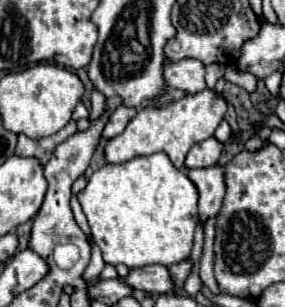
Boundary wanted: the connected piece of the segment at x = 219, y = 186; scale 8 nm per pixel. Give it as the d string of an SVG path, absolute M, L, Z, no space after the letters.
M217 164L207 168L193 168L187 170L187 176L199 190L199 220L215 216L225 196L225 166Z

